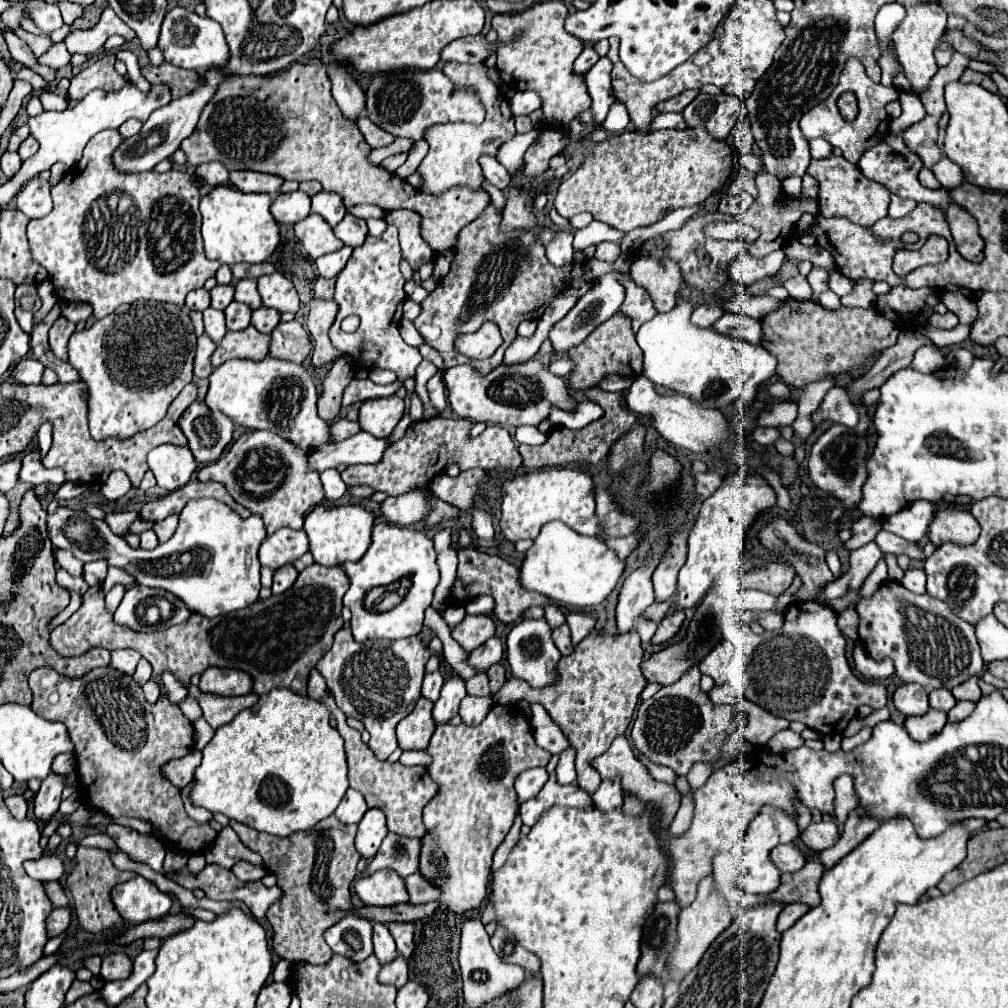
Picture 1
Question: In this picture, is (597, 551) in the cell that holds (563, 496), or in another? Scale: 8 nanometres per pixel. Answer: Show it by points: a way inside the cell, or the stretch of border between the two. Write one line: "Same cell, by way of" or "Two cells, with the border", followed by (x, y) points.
Two cells, with the border (534, 540), (538, 537), (542, 526), (553, 521), (563, 522), (580, 534), (599, 537)

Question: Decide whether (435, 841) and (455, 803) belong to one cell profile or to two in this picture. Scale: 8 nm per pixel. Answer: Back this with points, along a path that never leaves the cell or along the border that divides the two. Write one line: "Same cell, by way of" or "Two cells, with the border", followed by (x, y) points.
Same cell, by way of (455, 825)

